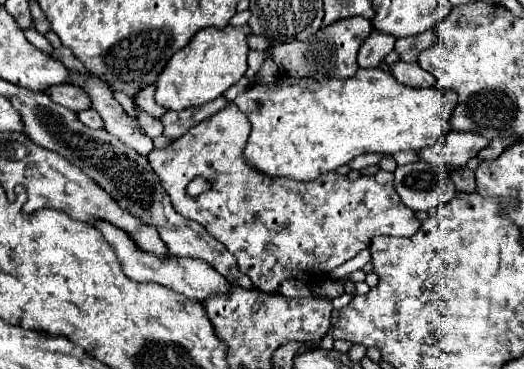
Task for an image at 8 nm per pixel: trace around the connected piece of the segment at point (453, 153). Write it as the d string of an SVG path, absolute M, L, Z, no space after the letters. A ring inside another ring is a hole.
M452 131L442 143L422 149L418 151L418 155L420 155L420 161L426 161L438 167L458 169L458 167L464 167L472 157L476 157L486 145L488 145L488 139L482 135Z

